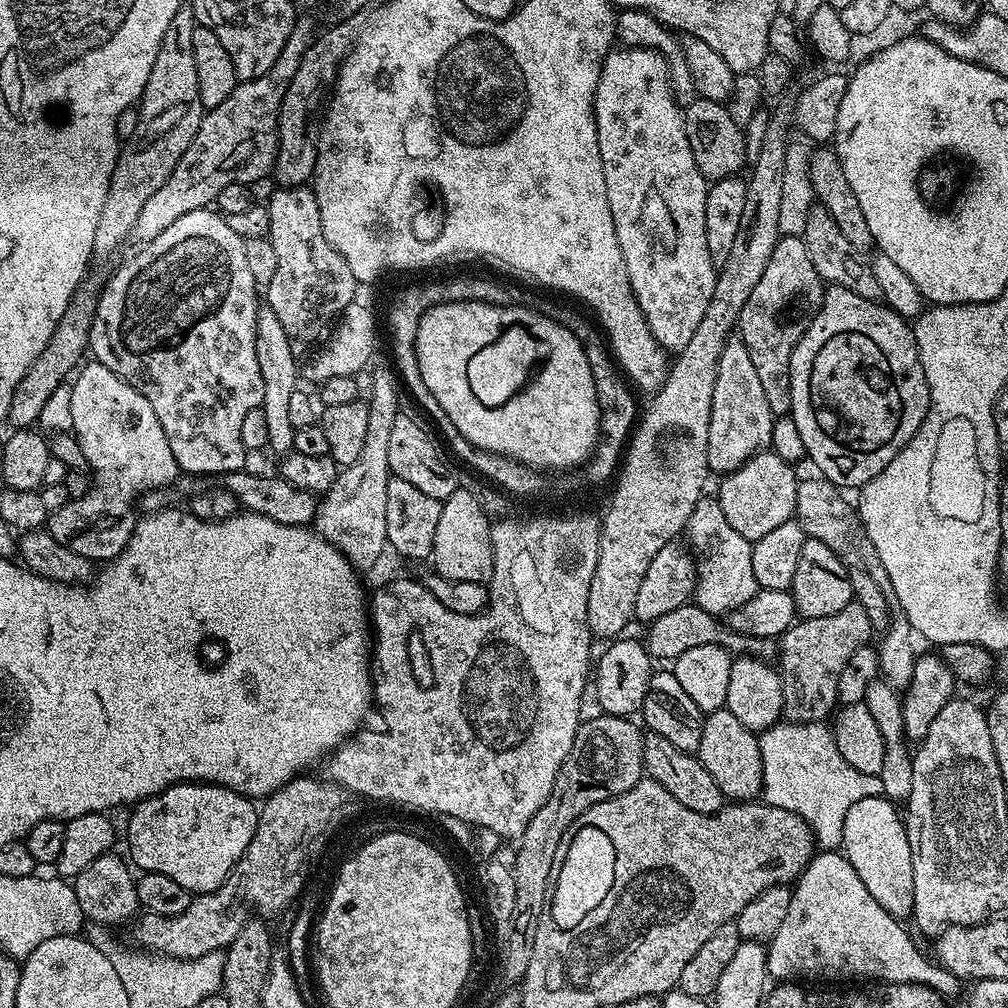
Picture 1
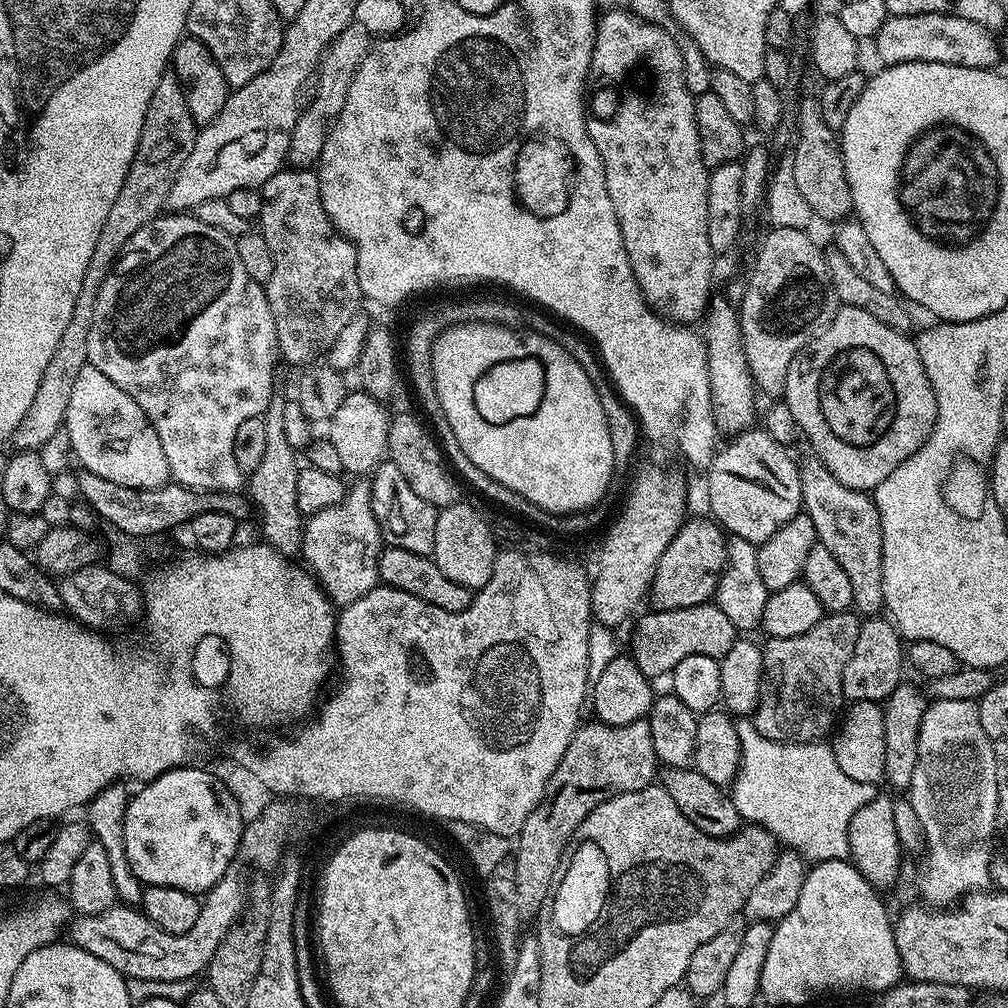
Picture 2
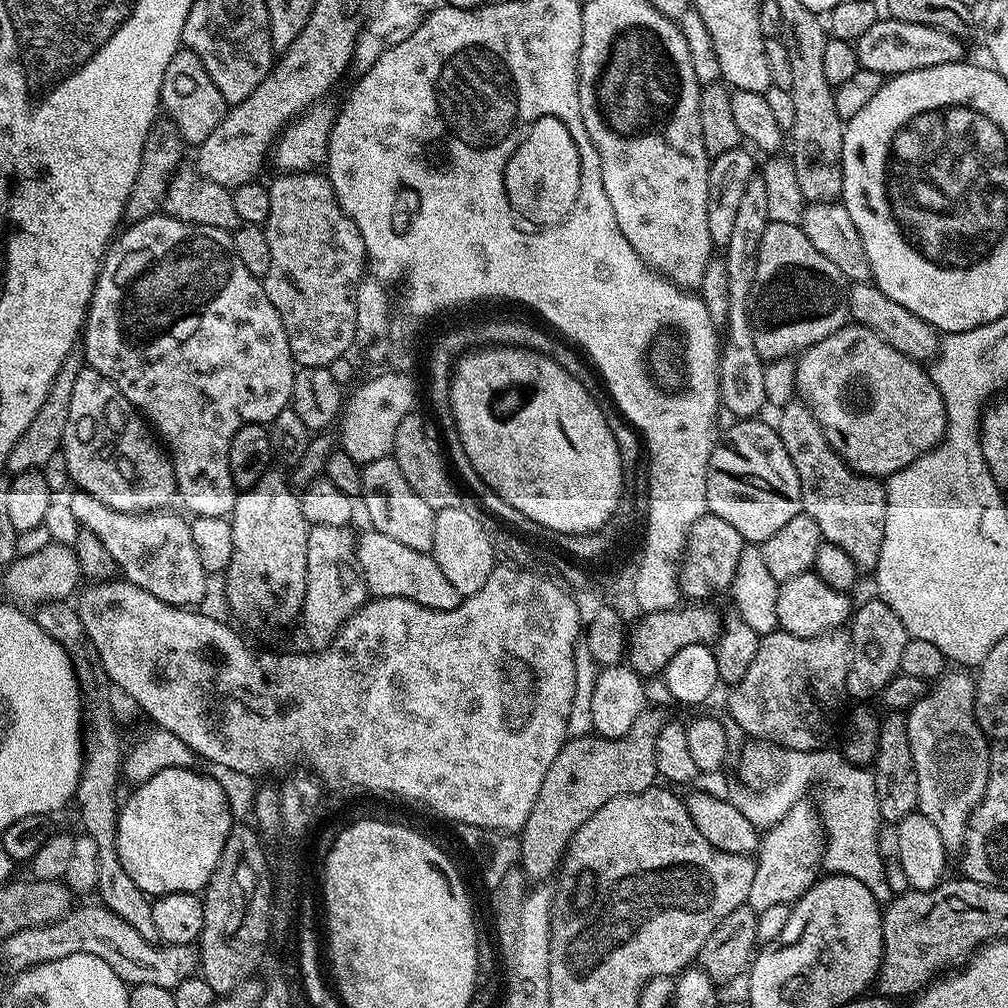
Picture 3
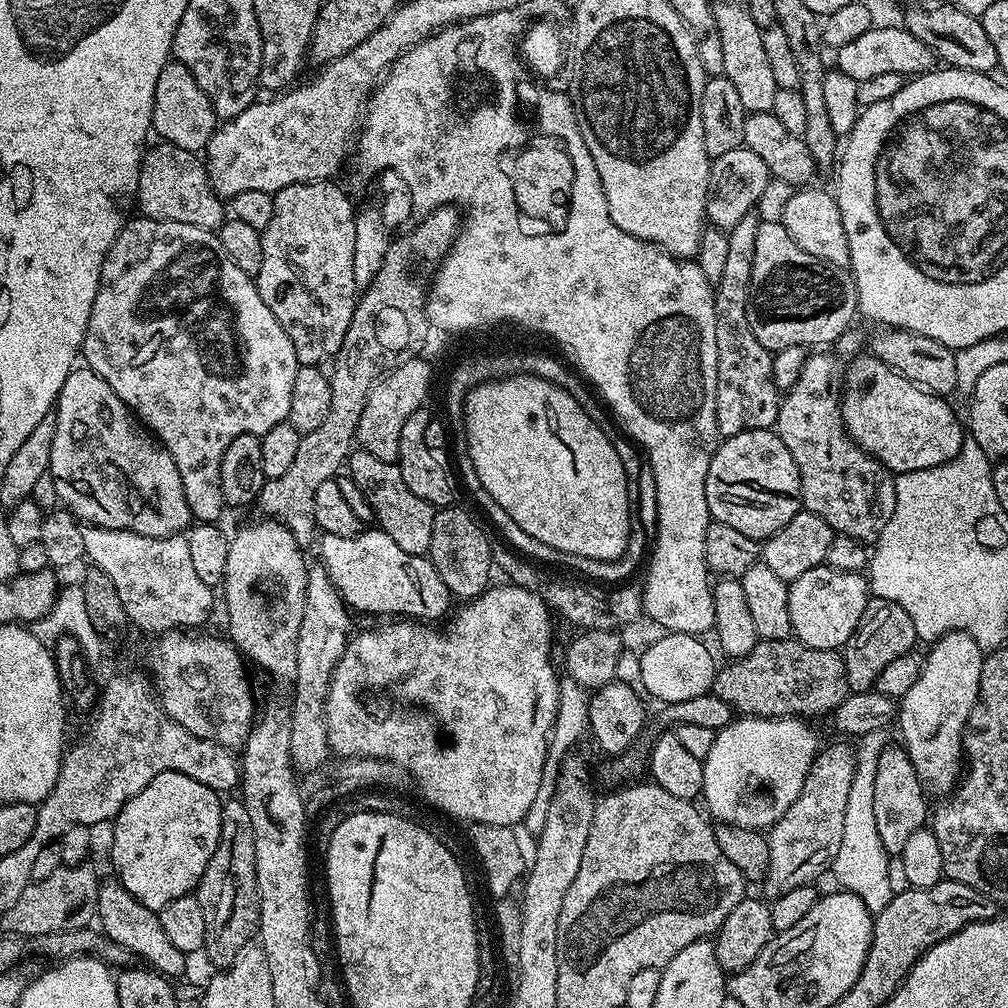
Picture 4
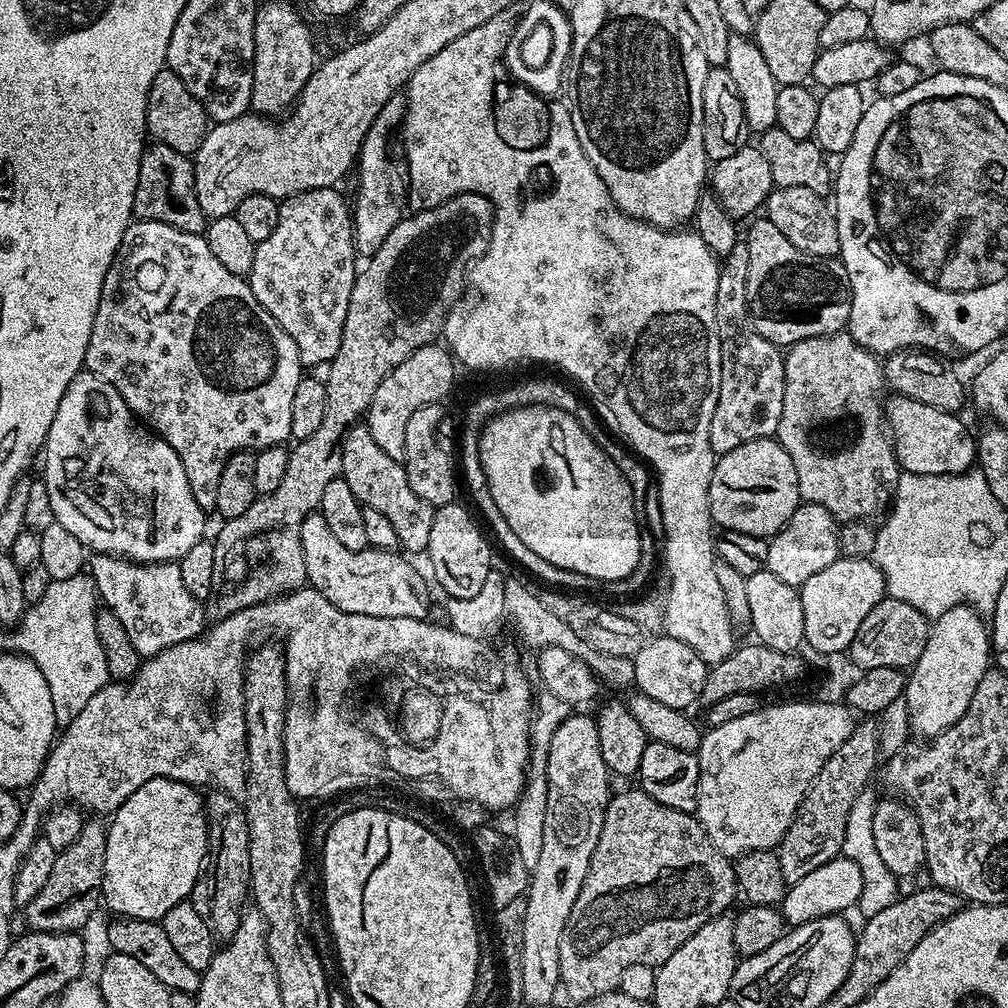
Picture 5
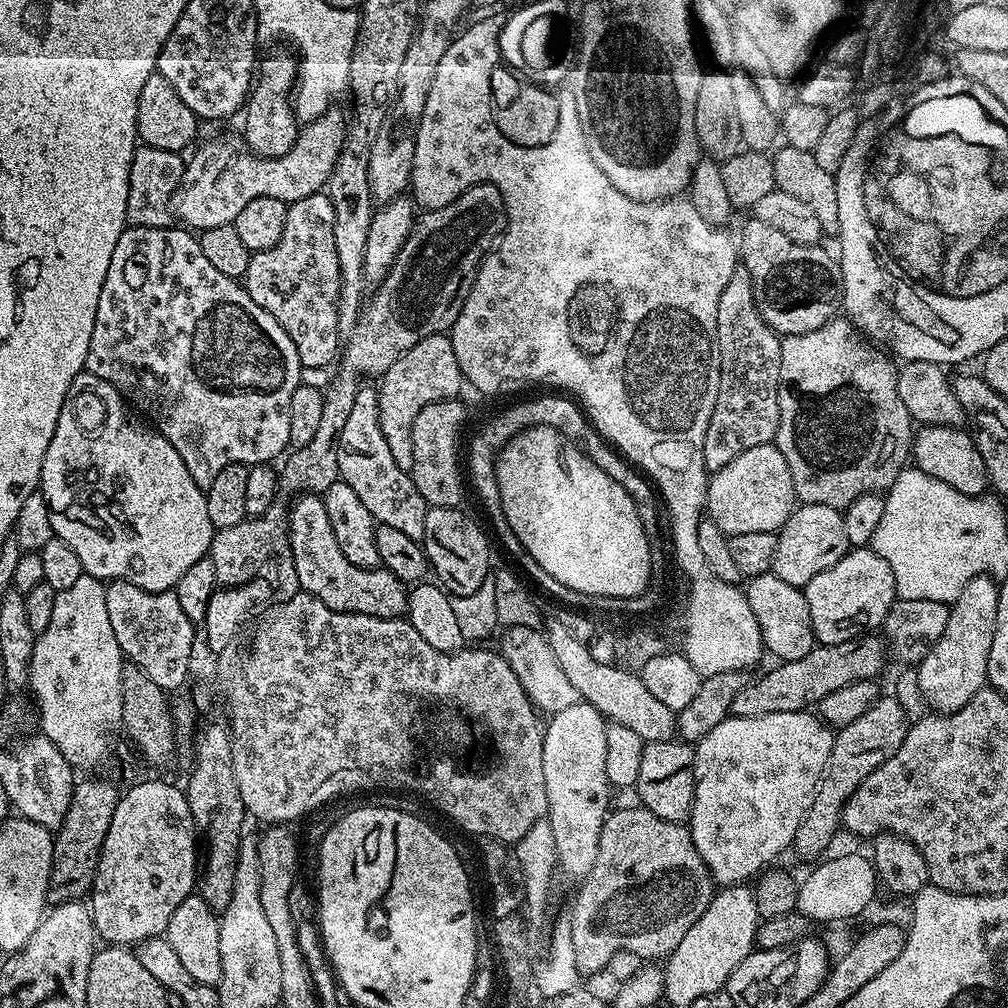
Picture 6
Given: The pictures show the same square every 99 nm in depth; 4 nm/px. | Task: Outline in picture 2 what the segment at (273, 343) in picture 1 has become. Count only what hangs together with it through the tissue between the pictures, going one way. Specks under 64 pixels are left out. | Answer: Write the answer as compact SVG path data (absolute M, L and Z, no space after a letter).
M273 395L267 412L264 413L266 422L266 451L258 470L250 473L246 480L246 495L254 507L254 512L260 515L260 532L265 541L278 552L294 554L300 552L302 539L302 517L298 510L298 474L301 465L296 464L298 450L290 446L286 438L286 418L284 417L285 397Z

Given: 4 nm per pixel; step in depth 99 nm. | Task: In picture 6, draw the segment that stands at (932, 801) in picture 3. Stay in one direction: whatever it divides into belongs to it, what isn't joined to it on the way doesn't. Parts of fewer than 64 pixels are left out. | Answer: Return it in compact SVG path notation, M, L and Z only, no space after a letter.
M975 576L966 582L962 594L952 601L942 638L934 642L926 658L922 658L915 669L929 709L940 714L956 712L988 684L988 659L994 642L999 597L1000 589L993 577Z

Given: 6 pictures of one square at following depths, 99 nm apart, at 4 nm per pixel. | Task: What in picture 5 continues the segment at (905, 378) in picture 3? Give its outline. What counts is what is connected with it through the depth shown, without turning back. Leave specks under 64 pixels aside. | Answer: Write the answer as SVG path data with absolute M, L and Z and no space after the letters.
M899 394L889 397L882 411L890 429L892 449L896 451L896 463L904 472L962 474L976 464L977 437L968 433L968 428L959 420L959 415L934 410L934 406L926 406L926 402L914 402L914 398Z

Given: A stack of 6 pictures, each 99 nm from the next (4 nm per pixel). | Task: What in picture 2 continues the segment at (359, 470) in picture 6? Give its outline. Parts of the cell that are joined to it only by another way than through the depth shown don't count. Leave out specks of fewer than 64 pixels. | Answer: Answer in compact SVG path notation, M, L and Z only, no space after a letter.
M390 459L376 465L370 476L370 487L374 518L378 518L385 545L410 550L410 554L431 556L434 550L434 526L438 526L437 508L414 494L402 470L398 470L398 466L394 466Z

